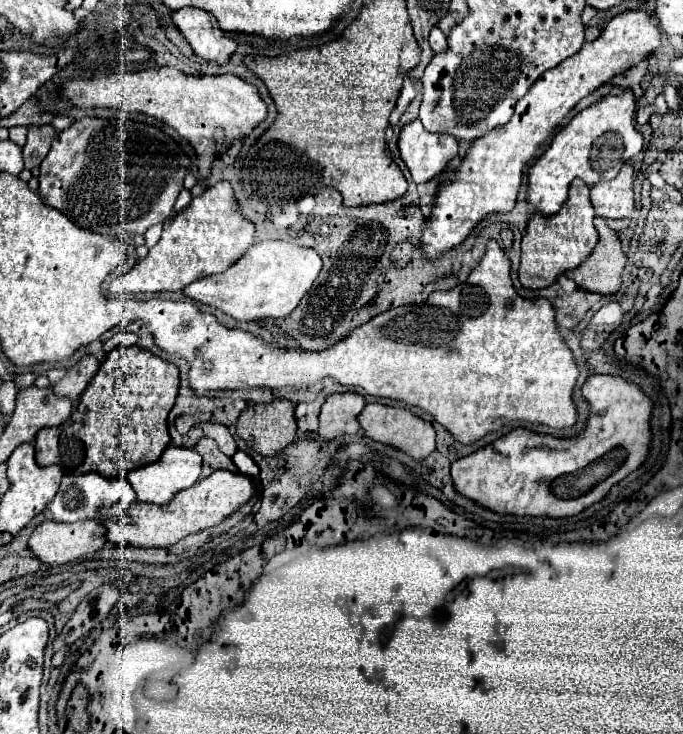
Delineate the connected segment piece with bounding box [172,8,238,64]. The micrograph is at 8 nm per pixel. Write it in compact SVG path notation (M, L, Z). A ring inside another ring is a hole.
M182 8L172 14L172 20L192 46L194 54L202 60L226 64L238 46L232 38L224 36L218 22L214 22L214 18L204 10Z

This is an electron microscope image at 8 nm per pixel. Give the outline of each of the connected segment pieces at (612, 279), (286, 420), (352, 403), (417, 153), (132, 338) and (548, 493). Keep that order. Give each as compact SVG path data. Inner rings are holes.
M594 218L600 240L588 260L584 260L578 268L566 272L578 288L596 294L616 294L622 286L622 272L626 266L626 254L622 252L622 244L618 232L612 230L604 218Z
M288 400L270 404L248 404L236 424L238 436L262 456L282 452L296 438L294 406Z
M332 394L326 398L320 410L318 436L322 440L334 440L344 434L356 434L360 430L358 416L364 408L360 394Z
M420 120L404 126L398 148L416 184L432 180L454 156L458 156L458 140L454 136L426 132Z
M122 332L122 334L116 334L114 338L110 338L106 344L104 344L104 354L108 354L110 350L118 348L118 346L134 346L138 342L138 336L132 334L132 332Z
M608 374L588 376L586 384L582 386L582 394L590 404L590 418L586 430L580 436L558 440L546 434L534 434L518 428L498 438L494 444L452 462L450 476L454 482L454 490L492 512L532 518L576 516L592 504L600 502L614 484L634 472L648 458L652 442L650 418L654 402L640 390L638 384ZM616 450L620 452L616 470L596 482L588 492L570 496L568 486L558 484L560 478L578 474L580 470L592 466L596 460L602 460L606 458L606 454Z

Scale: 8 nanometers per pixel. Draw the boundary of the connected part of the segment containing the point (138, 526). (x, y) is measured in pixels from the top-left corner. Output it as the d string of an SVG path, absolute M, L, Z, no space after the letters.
M216 470L208 478L196 482L194 486L180 490L170 504L164 504L164 506L150 504L150 502L134 504L128 510L128 514L134 518L132 526L120 526L112 518L104 518L100 522L108 528L108 540L116 544L128 544L136 548L150 548L150 546L168 548L178 540L182 540L184 536L190 536L220 524L232 512L242 508L254 494L256 494L256 482L250 476L244 476L240 472Z

